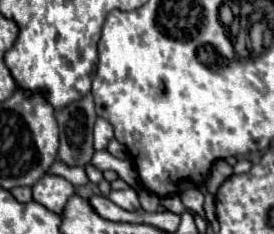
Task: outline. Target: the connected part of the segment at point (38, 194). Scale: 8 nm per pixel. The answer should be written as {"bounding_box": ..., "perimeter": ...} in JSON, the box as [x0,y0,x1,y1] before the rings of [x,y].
{"bounding_box":[33,175,73,213],"perimeter":[[[45,175],[37,185],[33,187],[33,201],[45,205],[53,213],[63,213],[67,201],[73,197],[73,185],[65,181],[63,177]]]}

